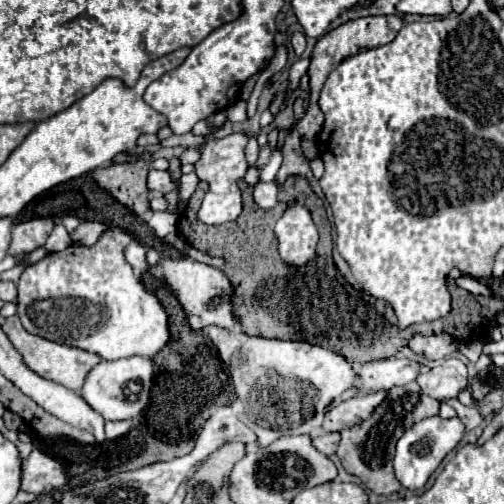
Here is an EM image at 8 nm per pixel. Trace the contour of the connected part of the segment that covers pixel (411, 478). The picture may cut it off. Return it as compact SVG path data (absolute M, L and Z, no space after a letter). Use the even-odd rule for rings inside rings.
M437 415L437 417L427 417L419 423L415 423L397 441L397 453L393 459L393 467L395 467L395 477L399 479L399 483L411 491L423 489L423 485L427 483L431 473L441 465L443 457L451 449L455 449L455 445L459 445L459 441L463 439L463 433L465 433L465 427L459 419L441 419Z

